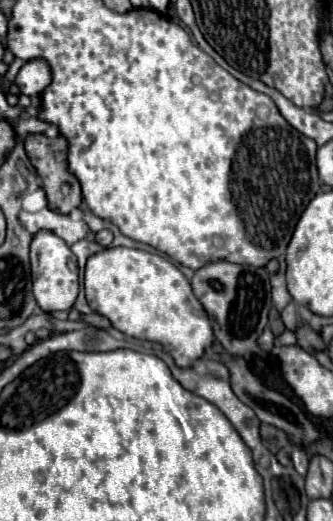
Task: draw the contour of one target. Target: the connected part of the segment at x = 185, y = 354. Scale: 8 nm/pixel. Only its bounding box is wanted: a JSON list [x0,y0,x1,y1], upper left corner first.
[84,248,214,368]

